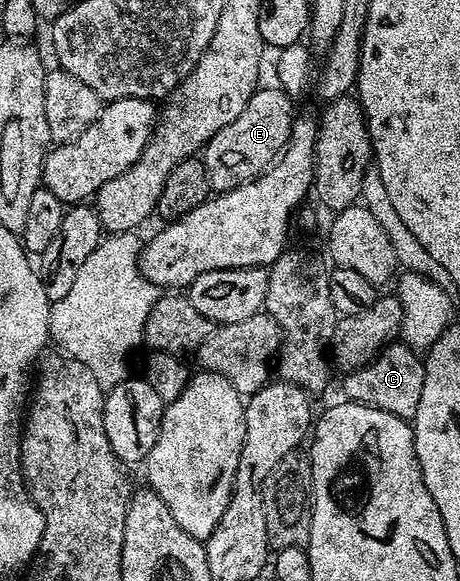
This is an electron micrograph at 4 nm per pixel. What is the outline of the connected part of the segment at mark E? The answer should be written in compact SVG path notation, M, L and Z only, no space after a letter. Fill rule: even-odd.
M264 85L255 91L255 94L249 100L249 104L245 104L245 112L241 112L241 116L237 116L237 120L233 120L233 124L225 124L225 128L221 128L221 132L214 134L207 145L203 147L201 161L203 167L207 170L212 191L232 190L241 184L252 182L260 174L264 174L270 168L271 163L287 147L287 142L291 138L291 129L297 117L295 106L291 103L294 102L292 95L278 85L266 86Z

